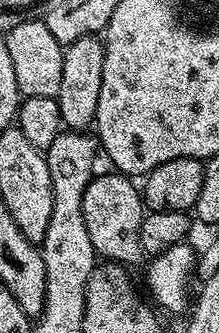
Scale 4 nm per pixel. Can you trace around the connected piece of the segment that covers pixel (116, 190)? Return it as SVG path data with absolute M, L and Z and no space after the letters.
M99 173L88 182L82 200L83 219L86 221L90 242L101 259L106 258L105 261L117 265L131 266L130 264L136 264L146 256L141 246L141 226L146 207L139 187L135 187L127 175L111 173Z

